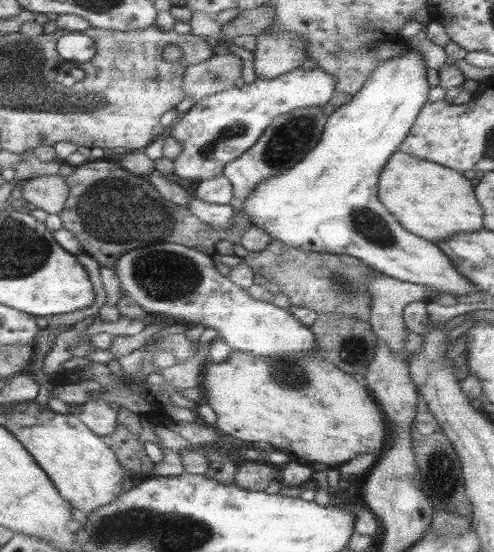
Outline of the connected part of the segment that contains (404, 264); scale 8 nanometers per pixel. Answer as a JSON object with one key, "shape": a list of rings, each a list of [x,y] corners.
{"shape":[[[401,43],[401,51],[390,57],[390,60],[383,61],[380,66],[376,66],[372,72],[370,72],[370,78],[364,81],[364,84],[343,104],[334,109],[327,115],[321,135],[318,142],[299,160],[296,164],[289,167],[284,172],[278,172],[266,180],[263,180],[246,198],[238,200],[237,205],[231,203],[232,208],[236,208],[239,212],[242,212],[248,218],[250,218],[252,224],[264,229],[268,236],[272,239],[278,240],[279,243],[285,244],[290,248],[299,248],[303,251],[312,251],[319,253],[332,253],[350,255],[357,258],[361,263],[364,263],[370,269],[380,271],[382,274],[389,276],[390,278],[409,282],[415,285],[426,286],[440,294],[450,294],[450,296],[466,296],[469,293],[478,291],[475,290],[475,286],[466,280],[459,272],[454,268],[454,265],[450,262],[450,259],[442,254],[442,251],[431,242],[414,236],[414,233],[404,230],[396,219],[392,217],[383,207],[380,205],[380,201],[377,197],[377,178],[379,172],[382,170],[383,164],[389,159],[389,156],[393,152],[398,151],[399,144],[405,139],[409,128],[412,126],[416,115],[422,105],[428,101],[428,82],[426,81],[426,69],[424,62],[422,61],[422,55],[417,53],[410,47],[404,47]]]}

